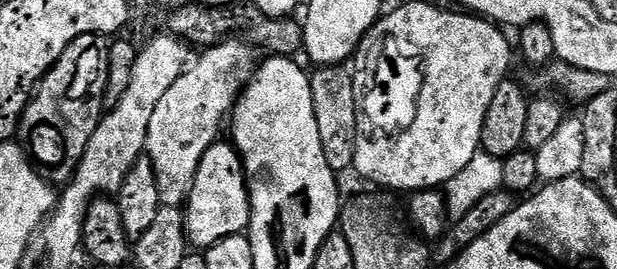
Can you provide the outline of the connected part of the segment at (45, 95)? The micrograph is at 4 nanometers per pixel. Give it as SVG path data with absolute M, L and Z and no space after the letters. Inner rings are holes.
M80 35L36 88L20 119L18 139L49 184L64 185L75 175L94 129L105 114L109 40L103 35Z

